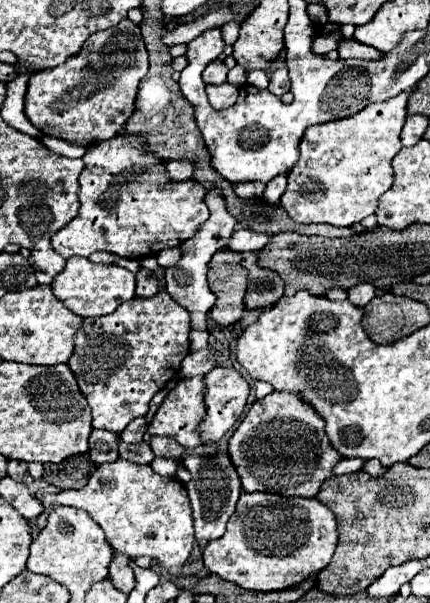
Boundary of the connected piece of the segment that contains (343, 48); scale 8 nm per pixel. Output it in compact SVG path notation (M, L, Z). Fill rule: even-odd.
M338 39L338 55L342 59L378 59L382 57L382 53L378 53L376 49L362 45L354 39Z

